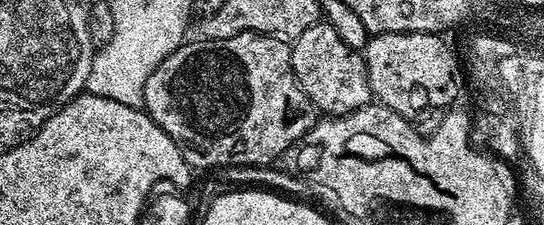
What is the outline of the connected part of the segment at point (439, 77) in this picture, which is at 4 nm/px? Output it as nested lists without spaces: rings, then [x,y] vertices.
[[[381,32],[369,39],[362,55],[373,97],[399,116],[410,118],[426,106],[447,109],[455,105],[460,87],[466,84],[461,57],[452,53],[444,38],[431,32]]]

